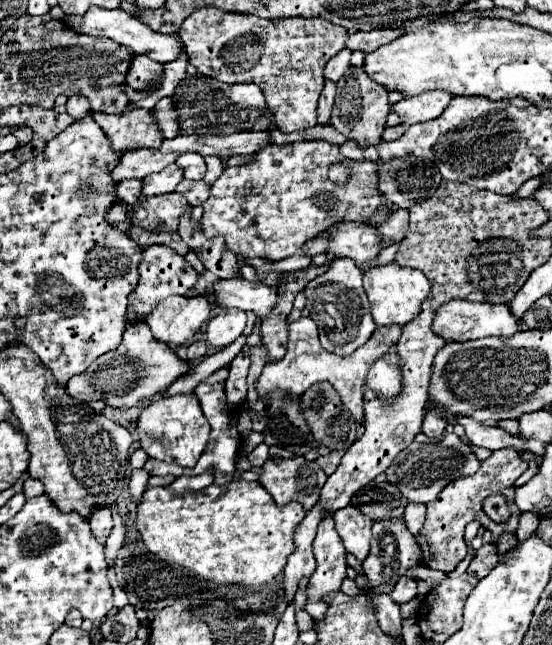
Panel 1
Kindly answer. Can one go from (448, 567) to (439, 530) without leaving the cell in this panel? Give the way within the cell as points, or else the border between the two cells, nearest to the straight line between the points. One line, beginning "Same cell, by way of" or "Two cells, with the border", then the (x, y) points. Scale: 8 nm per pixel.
Same cell, by way of (449, 562), (439, 548)

